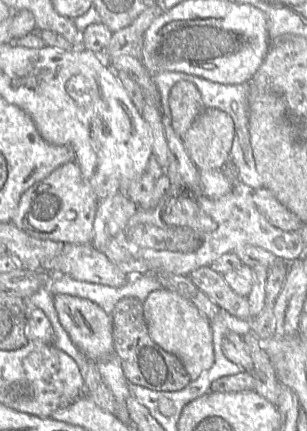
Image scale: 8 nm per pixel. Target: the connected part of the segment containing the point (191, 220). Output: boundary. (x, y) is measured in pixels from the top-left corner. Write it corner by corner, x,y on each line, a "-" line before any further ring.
172,197
163,209
163,220
169,226
185,226
202,232
214,232
218,224
193,200
186,197

